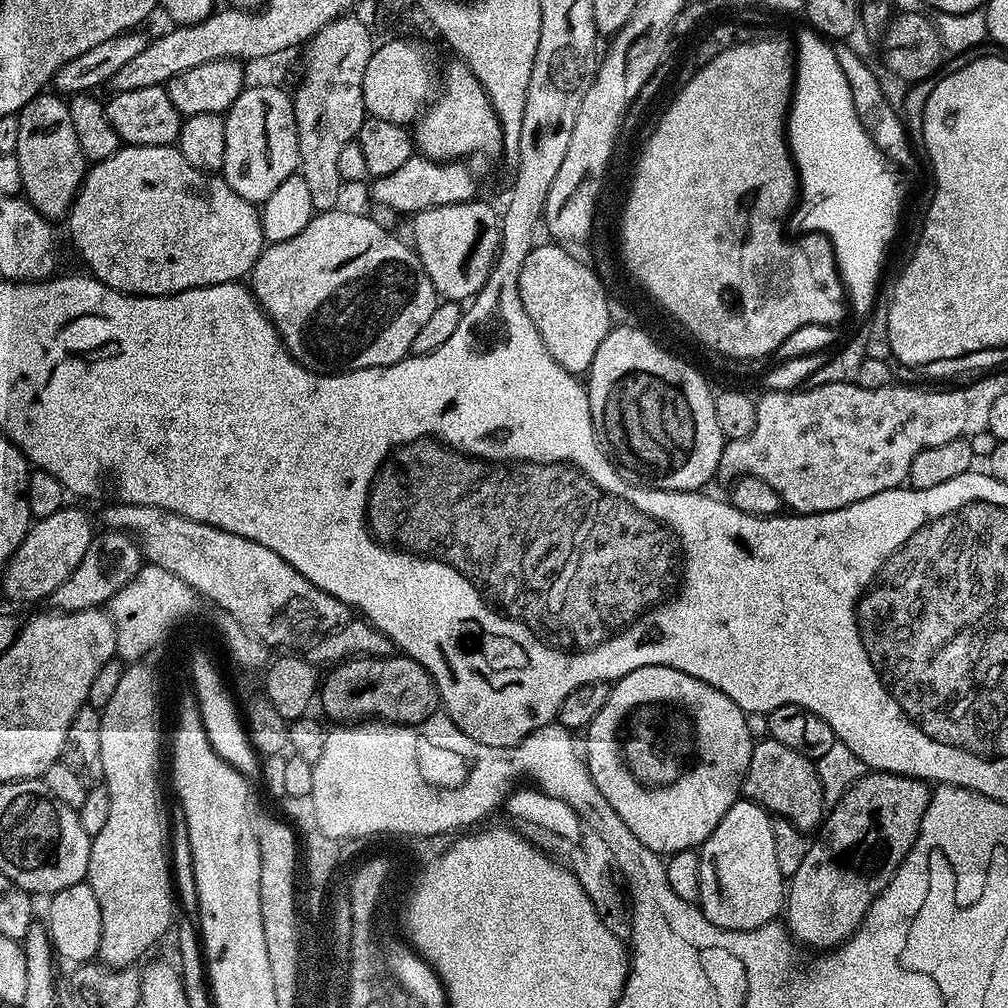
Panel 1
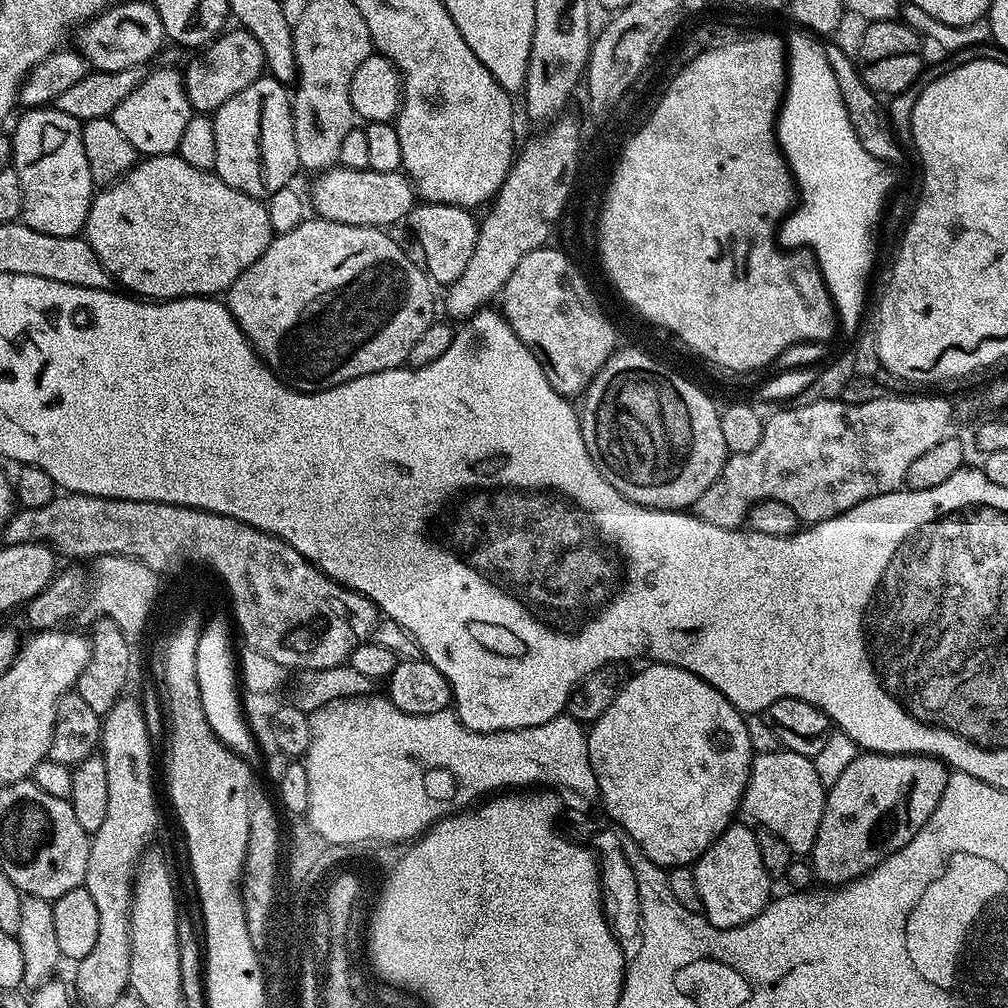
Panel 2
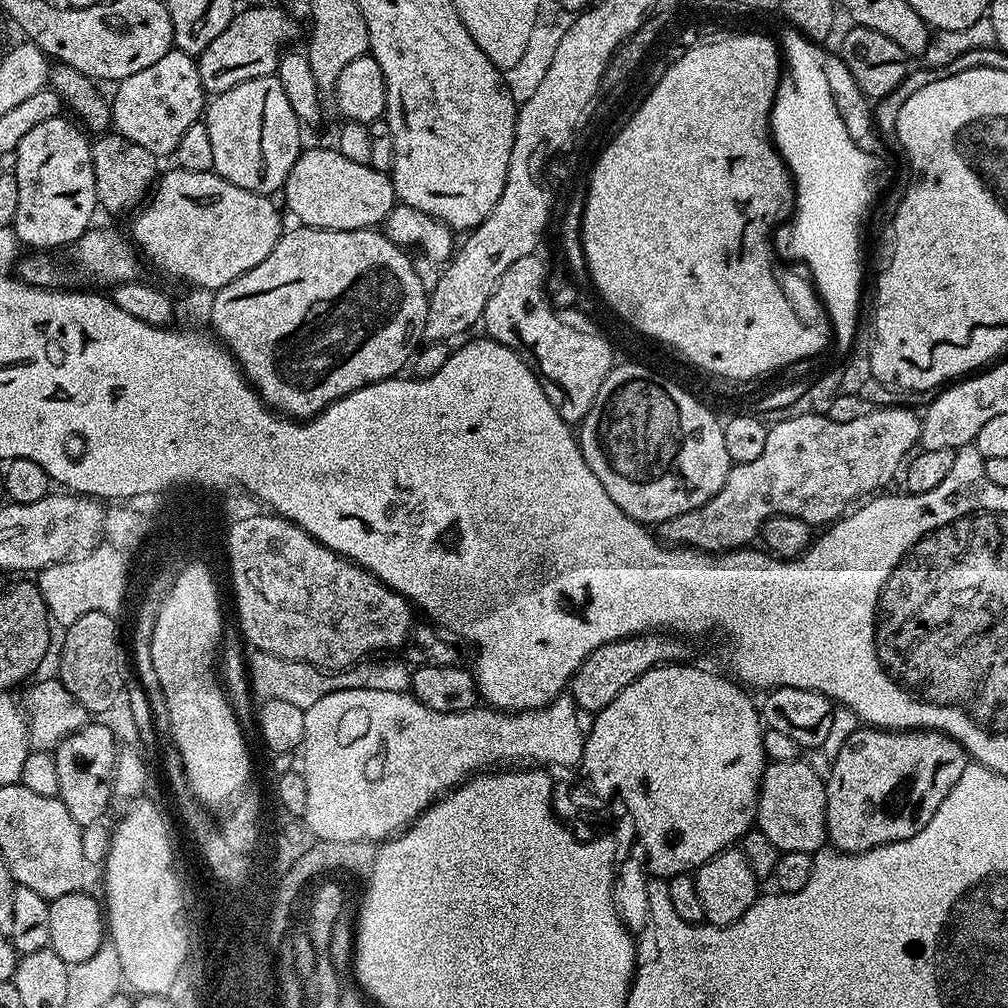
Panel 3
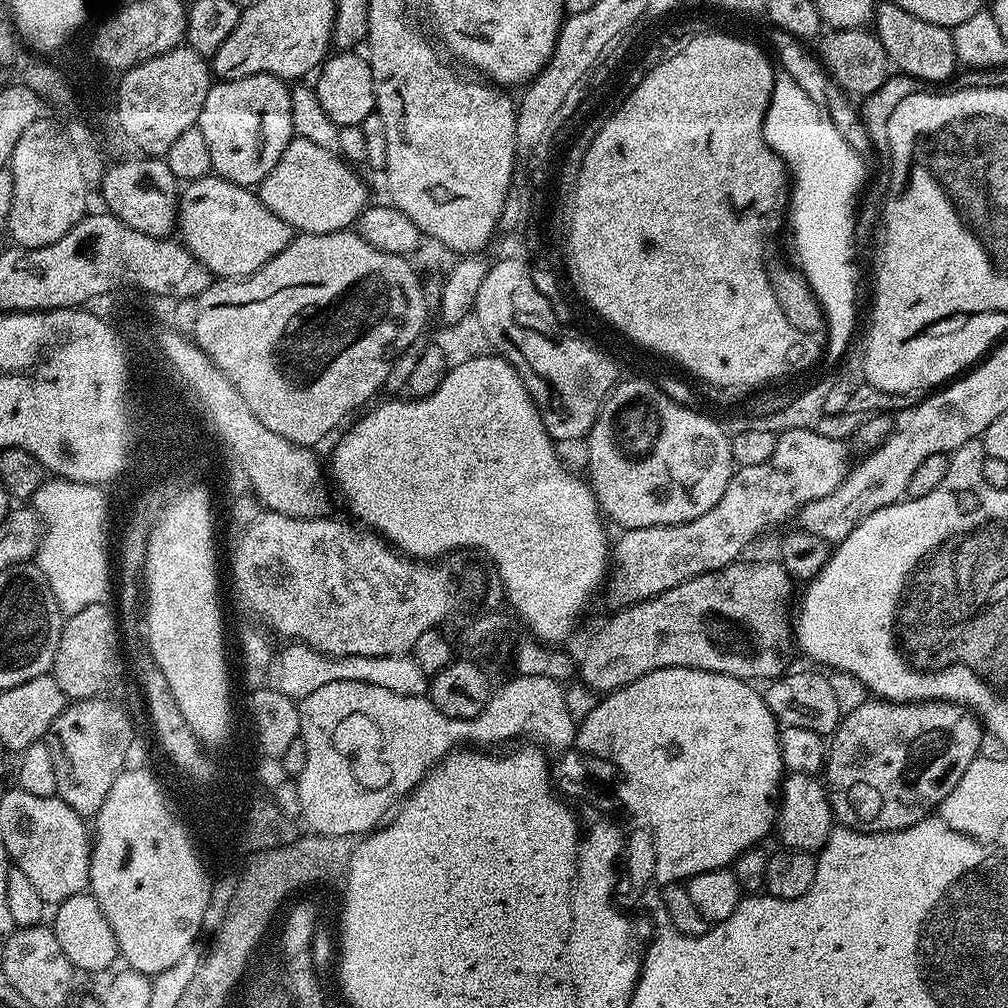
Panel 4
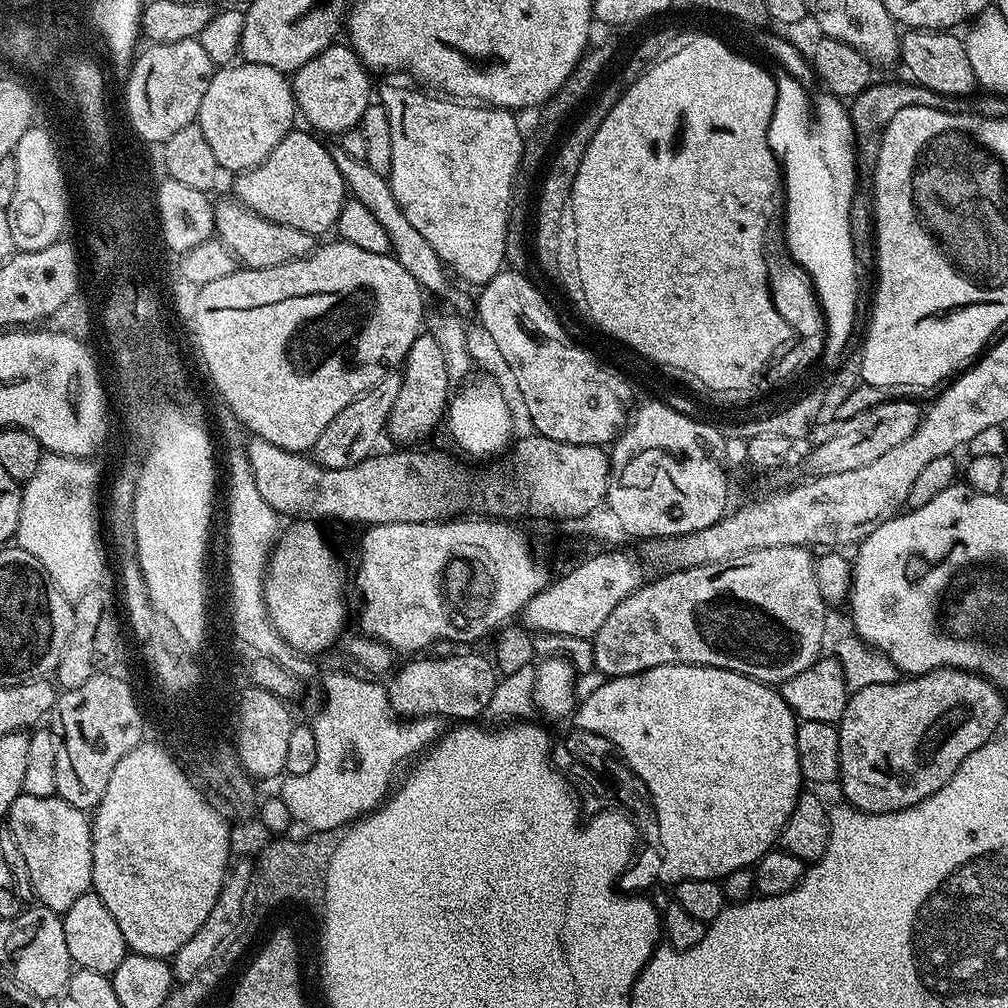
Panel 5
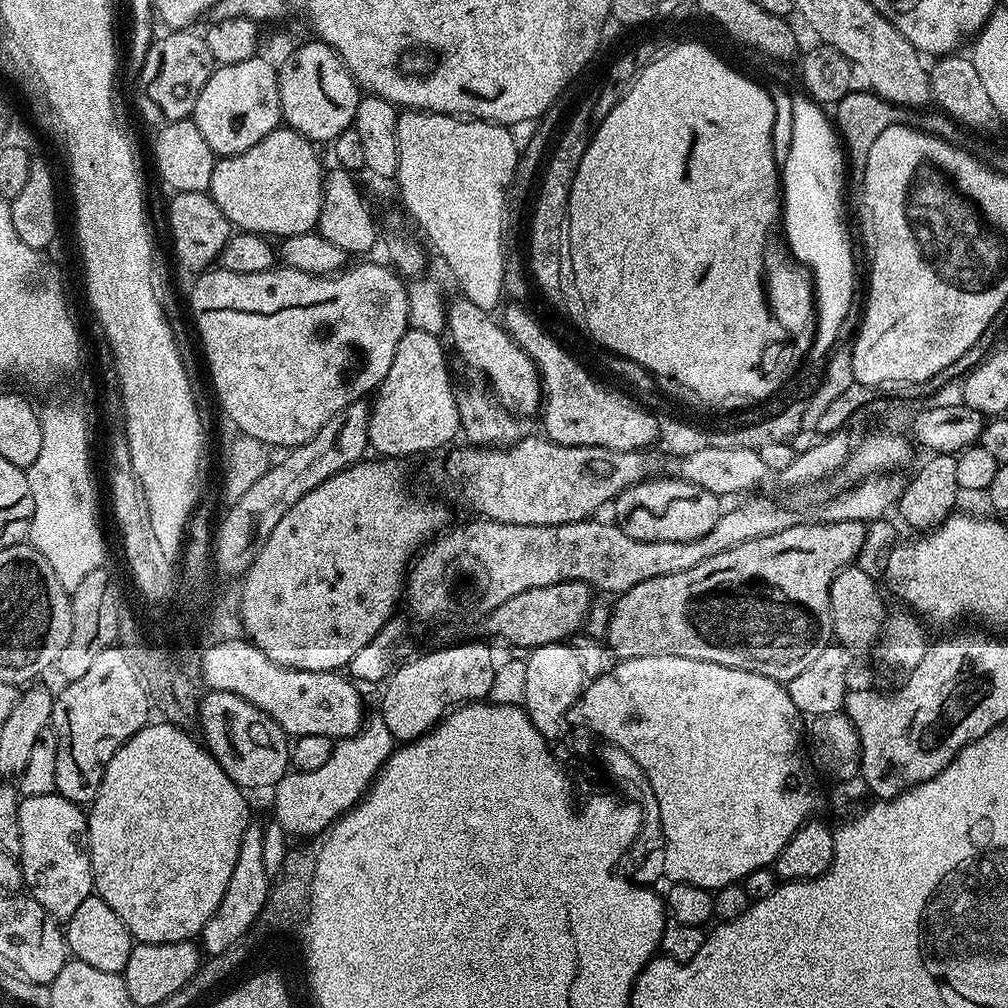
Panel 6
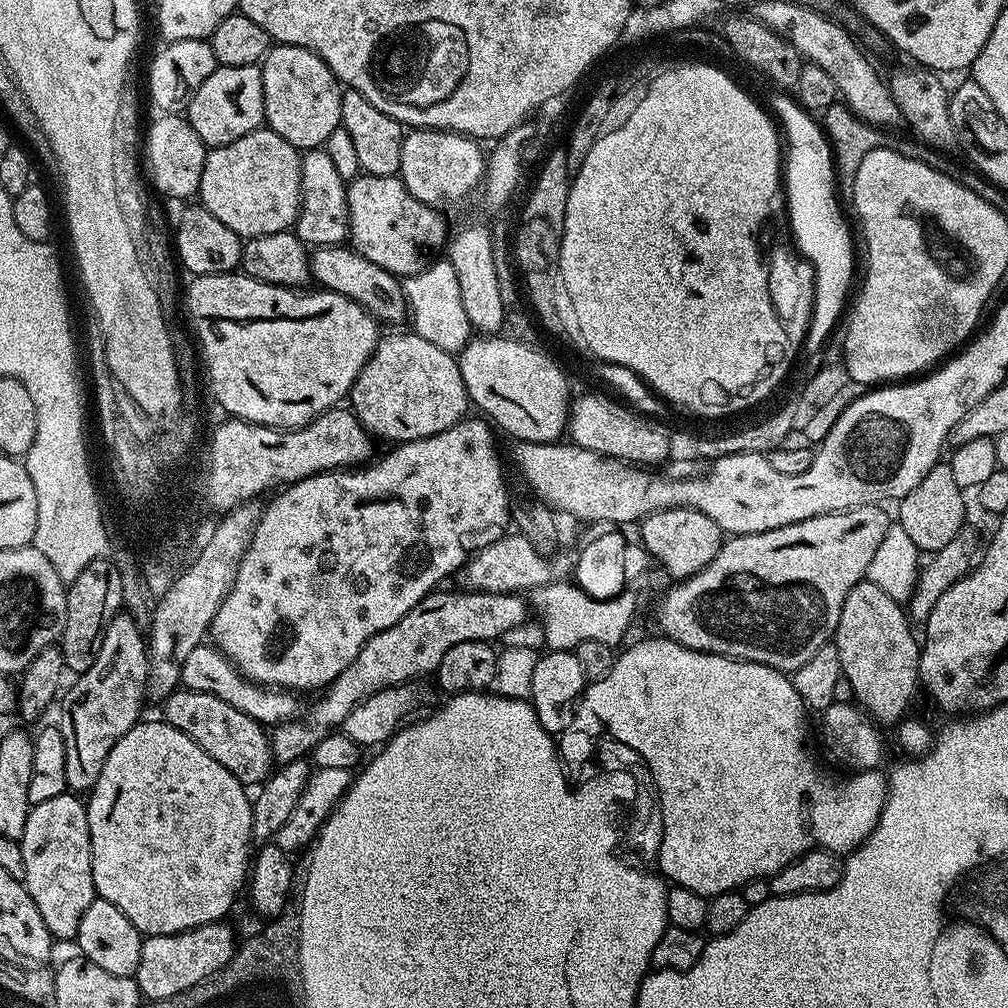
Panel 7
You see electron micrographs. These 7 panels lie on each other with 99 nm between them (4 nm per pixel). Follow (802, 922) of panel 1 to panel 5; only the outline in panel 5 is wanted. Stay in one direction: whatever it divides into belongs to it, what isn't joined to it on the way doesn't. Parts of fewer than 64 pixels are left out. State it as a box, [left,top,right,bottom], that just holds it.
[838,668,1006,814]

